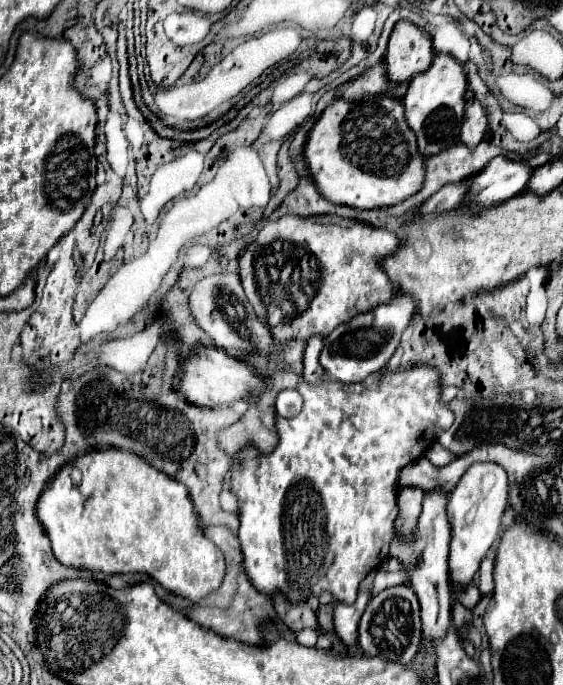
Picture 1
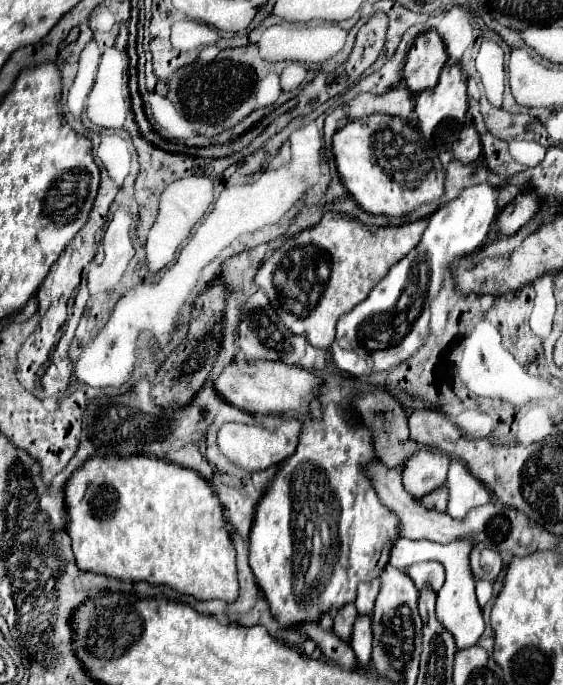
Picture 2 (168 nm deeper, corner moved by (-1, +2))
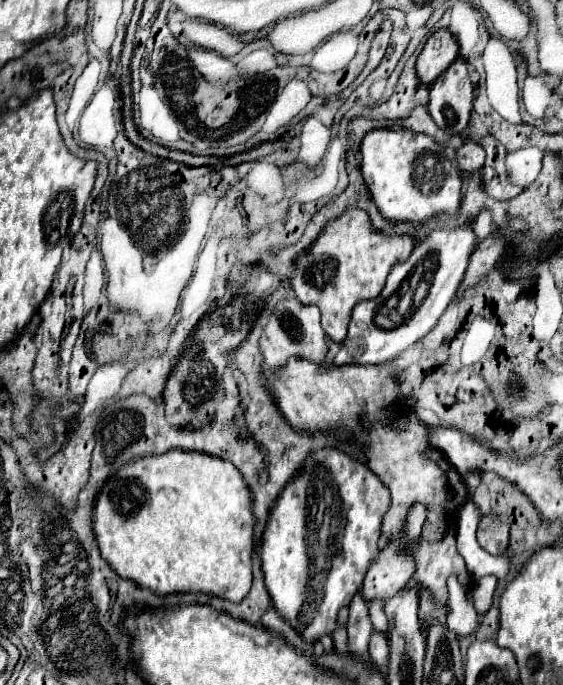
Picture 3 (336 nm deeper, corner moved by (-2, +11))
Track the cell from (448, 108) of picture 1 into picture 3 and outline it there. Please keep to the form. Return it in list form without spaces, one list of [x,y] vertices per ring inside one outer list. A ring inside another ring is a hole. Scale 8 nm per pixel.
[[[457,58],[431,86],[429,114],[447,134],[461,134],[471,118],[473,90],[467,62]]]

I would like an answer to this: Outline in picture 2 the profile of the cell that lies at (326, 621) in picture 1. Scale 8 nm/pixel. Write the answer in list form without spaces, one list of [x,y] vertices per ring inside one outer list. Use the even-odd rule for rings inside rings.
[[[348,603],[348,605],[344,605],[344,607],[336,613],[336,617],[334,617],[334,627],[332,627],[332,629],[334,629],[334,633],[336,633],[338,637],[342,637],[344,641],[350,639],[352,623],[354,623],[356,615],[358,615],[358,611],[356,611],[354,603]]]

